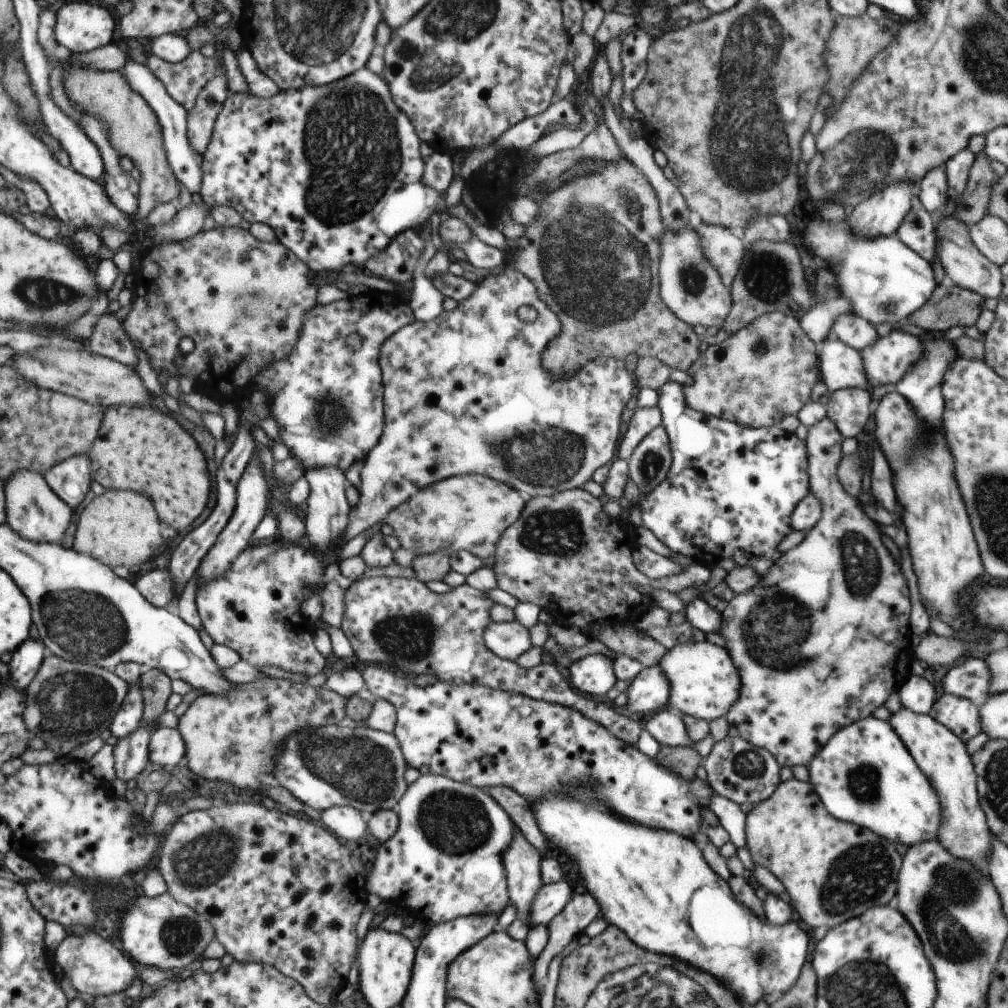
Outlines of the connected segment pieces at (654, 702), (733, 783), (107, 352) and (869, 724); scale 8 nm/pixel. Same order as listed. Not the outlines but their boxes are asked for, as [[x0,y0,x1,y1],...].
[[626,664,669,719],[703,735,781,804],[90,311,141,369],[806,716,941,846]]

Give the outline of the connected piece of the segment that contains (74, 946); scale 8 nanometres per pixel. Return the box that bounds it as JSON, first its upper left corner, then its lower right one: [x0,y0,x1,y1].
[52,929,139,997]

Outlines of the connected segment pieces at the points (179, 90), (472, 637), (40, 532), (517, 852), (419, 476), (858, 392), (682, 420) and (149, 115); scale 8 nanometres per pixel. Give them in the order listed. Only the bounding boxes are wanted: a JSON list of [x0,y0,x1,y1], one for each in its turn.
[[148,50,219,113],[342,576,639,746],[5,470,77,542],[503,825,543,928],[341,266,635,544],[826,388,872,438],[638,381,811,578],[55,47,181,220]]

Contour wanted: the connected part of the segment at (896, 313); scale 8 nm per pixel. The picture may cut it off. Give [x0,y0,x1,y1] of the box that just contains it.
[801,212,935,329]

